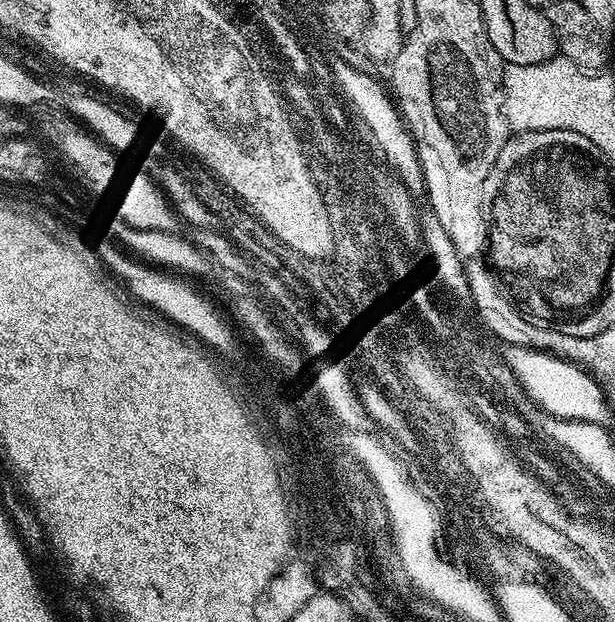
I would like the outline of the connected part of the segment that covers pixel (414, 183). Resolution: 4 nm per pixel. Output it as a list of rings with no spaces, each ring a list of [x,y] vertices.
[[[348,63],[331,64],[331,78],[336,79],[338,86],[344,90],[346,98],[352,102],[354,110],[360,114],[359,122],[370,132],[371,138],[376,138],[378,146],[384,150],[387,166],[394,172],[395,178],[404,183],[406,189],[413,197],[423,196],[426,188],[424,186],[424,170],[420,164],[420,157],[416,154],[416,145],[407,123],[404,122],[393,96],[372,75],[351,67]]]

